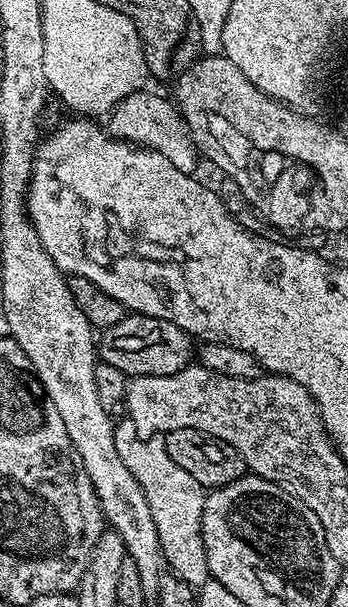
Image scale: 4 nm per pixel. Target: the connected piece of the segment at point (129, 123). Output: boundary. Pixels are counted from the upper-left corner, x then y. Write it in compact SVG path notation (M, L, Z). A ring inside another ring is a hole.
M142 88L119 100L119 104L114 106L108 115L108 133L114 138L120 138L122 142L159 152L167 156L167 160L171 160L171 164L175 164L179 172L192 175L197 166L197 158L199 159L198 148L193 143L193 137L189 134L180 110L168 97L166 98L161 94L152 94L149 88Z

